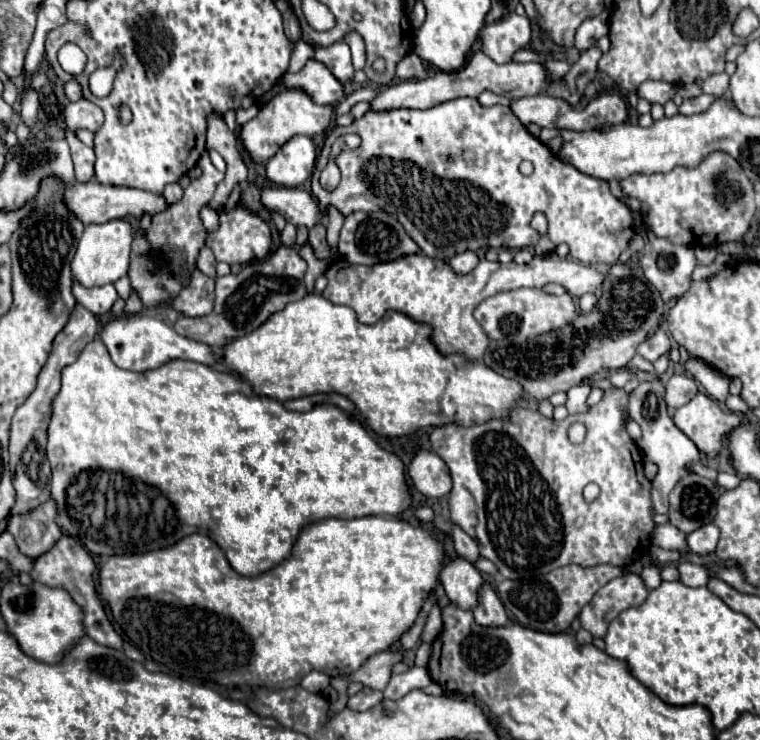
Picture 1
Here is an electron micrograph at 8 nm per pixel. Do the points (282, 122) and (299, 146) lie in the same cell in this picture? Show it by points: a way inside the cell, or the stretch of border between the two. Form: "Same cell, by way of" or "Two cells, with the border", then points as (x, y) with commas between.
Two cells, with the border (264, 165), (292, 137), (305, 135), (315, 139)

